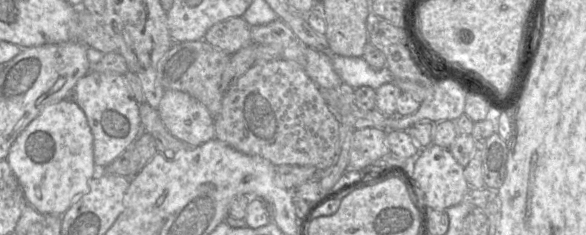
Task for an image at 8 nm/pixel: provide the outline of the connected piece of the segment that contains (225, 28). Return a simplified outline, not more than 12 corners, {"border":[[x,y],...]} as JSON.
{"border":[[242,17],[211,26],[203,39],[232,55],[252,43]]}

